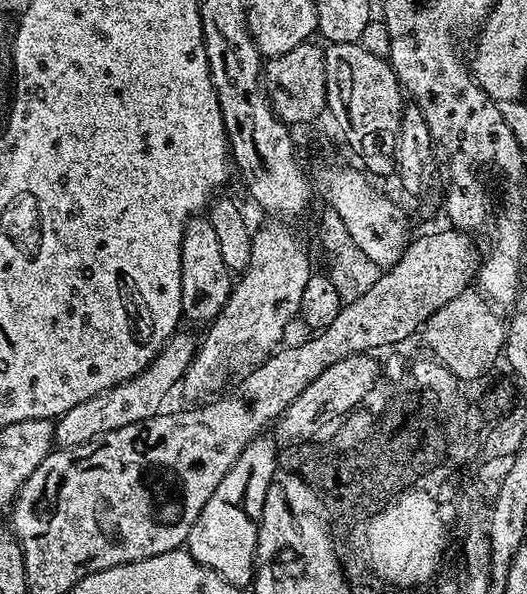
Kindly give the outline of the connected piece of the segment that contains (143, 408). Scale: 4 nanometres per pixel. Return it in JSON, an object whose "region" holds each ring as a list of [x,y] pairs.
{"region":[[[185,329],[171,335],[170,340],[159,349],[158,356],[136,377],[96,393],[96,397],[76,405],[76,409],[68,409],[68,413],[59,415],[54,424],[55,444],[58,447],[75,447],[95,439],[97,435],[112,433],[112,429],[124,429],[124,425],[136,425],[136,421],[151,419],[159,414],[170,390],[181,384],[188,365],[194,360],[195,350],[196,339]]]}

